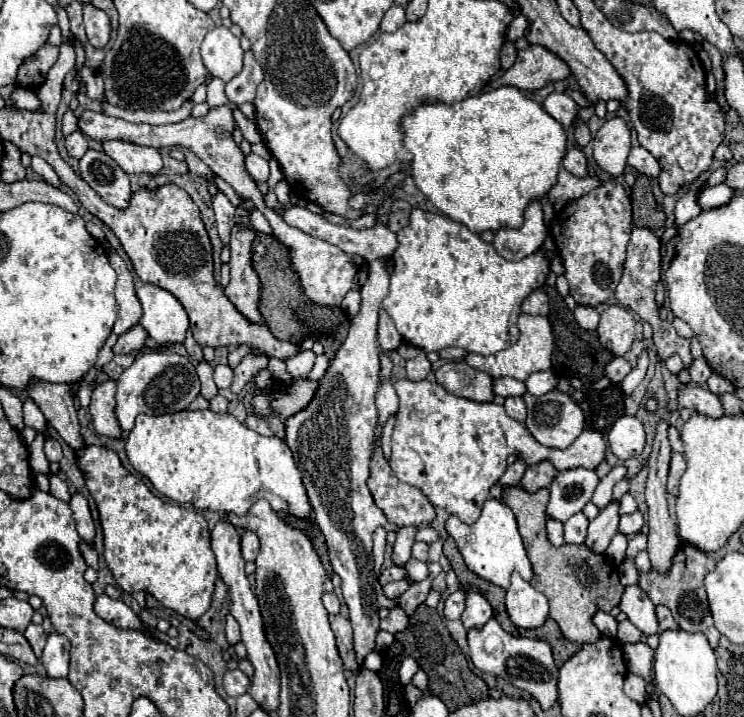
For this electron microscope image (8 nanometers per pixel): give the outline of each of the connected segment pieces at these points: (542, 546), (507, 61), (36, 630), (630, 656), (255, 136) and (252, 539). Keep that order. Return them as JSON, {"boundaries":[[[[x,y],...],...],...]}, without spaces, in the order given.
{"boundaries":[[[[521,486],[503,488],[503,502],[513,510],[517,518],[523,544],[533,564],[535,576],[531,580],[531,586],[549,598],[551,618],[557,620],[563,636],[571,642],[589,644],[601,638],[601,632],[593,624],[593,614],[599,610],[611,612],[621,602],[625,586],[619,582],[619,570],[603,554],[591,552],[591,548],[587,548],[585,544],[581,546],[563,544],[561,548],[555,548],[547,540],[545,530],[547,500],[549,500],[547,488],[541,488],[537,492],[525,492]]],[[[507,40],[507,42],[503,44],[503,48],[501,48],[501,68],[503,68],[503,70],[509,70],[511,64],[515,62],[515,58],[517,58],[515,44]]],[[[29,624],[29,626],[27,626],[27,630],[23,632],[23,636],[25,636],[25,638],[27,638],[27,642],[31,644],[31,648],[33,648],[35,656],[39,658],[39,656],[41,656],[41,652],[43,652],[43,648],[45,648],[45,640],[47,640],[47,634],[45,634],[43,626]]],[[[633,642],[633,644],[623,644],[623,658],[627,664],[627,670],[631,674],[637,674],[645,680],[645,692],[647,694],[655,694],[655,686],[653,686],[653,648],[649,648],[647,642]]],[[[233,110],[233,118],[235,118],[235,122],[237,122],[237,126],[241,128],[241,132],[243,132],[243,138],[245,140],[249,140],[251,144],[257,144],[257,142],[263,142],[263,138],[261,138],[261,132],[257,130],[257,126],[249,120],[249,118],[245,118],[243,116],[243,112],[241,110]]],[[[245,530],[241,534],[241,552],[245,560],[255,560],[255,556],[259,554],[259,538],[255,532]]]]}

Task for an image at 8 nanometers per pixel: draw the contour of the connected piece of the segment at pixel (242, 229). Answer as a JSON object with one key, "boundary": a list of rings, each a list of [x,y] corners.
{"boundary":[[[235,224],[233,226],[233,230],[231,230],[231,242],[229,242],[229,248],[231,248],[231,260],[229,260],[231,280],[225,286],[225,296],[251,322],[263,322],[261,312],[257,308],[257,304],[259,304],[259,276],[255,274],[255,270],[251,266],[251,246],[253,246],[255,238],[257,238],[257,232],[255,232],[255,228],[251,224]]]}

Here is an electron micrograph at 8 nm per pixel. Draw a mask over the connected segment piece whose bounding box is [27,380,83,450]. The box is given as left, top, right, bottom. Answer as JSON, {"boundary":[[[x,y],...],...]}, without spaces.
{"boundary":[[[31,380],[27,384],[29,396],[45,414],[47,422],[59,432],[59,436],[73,448],[83,448],[81,426],[77,420],[77,412],[73,406],[73,394],[69,384],[51,384],[41,380]]]}

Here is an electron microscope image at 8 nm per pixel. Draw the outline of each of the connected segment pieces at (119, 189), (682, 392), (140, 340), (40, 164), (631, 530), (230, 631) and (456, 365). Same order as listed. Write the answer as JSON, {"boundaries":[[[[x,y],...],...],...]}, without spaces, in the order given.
{"boundaries":[[[[87,150],[79,160],[79,176],[111,206],[123,210],[131,200],[129,176],[105,152]]],[[[681,386],[679,388],[679,404],[685,408],[691,408],[699,414],[711,416],[711,418],[719,418],[723,416],[723,404],[721,398],[711,394],[709,390],[701,388],[701,386]]],[[[137,324],[133,326],[129,332],[121,334],[113,352],[115,354],[129,354],[129,352],[141,352],[145,348],[145,340],[147,340],[147,332]]],[[[33,156],[33,158],[31,158],[31,168],[33,168],[39,176],[43,176],[49,184],[53,184],[53,186],[59,186],[59,184],[61,184],[61,180],[59,180],[59,176],[55,174],[55,170],[53,170],[41,156]]],[[[633,512],[633,514],[625,514],[621,516],[621,522],[619,522],[619,532],[625,534],[625,536],[633,536],[641,530],[643,526],[643,514],[641,512]]],[[[227,614],[227,616],[225,616],[225,622],[227,622],[227,624],[225,624],[227,640],[229,640],[229,644],[231,644],[231,646],[235,646],[235,644],[239,642],[239,638],[241,638],[241,636],[239,636],[239,624],[237,624],[237,620],[235,620],[231,614]]],[[[465,360],[447,362],[439,370],[435,370],[437,382],[451,394],[477,400],[491,402],[493,400],[493,378],[481,370],[471,368]]]]}

